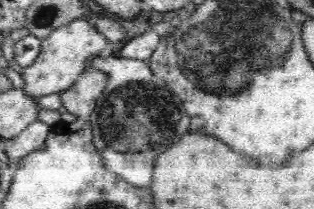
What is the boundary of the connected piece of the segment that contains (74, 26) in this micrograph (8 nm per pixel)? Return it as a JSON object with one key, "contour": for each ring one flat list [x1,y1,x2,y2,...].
{"contour":[[89,17,70,21,66,26,53,30,50,36,42,39,38,58,35,58,30,66,23,67,21,74,25,82,23,92,26,96,40,98,66,90,89,68,89,61,104,50,107,42,107,38,98,32]]}

